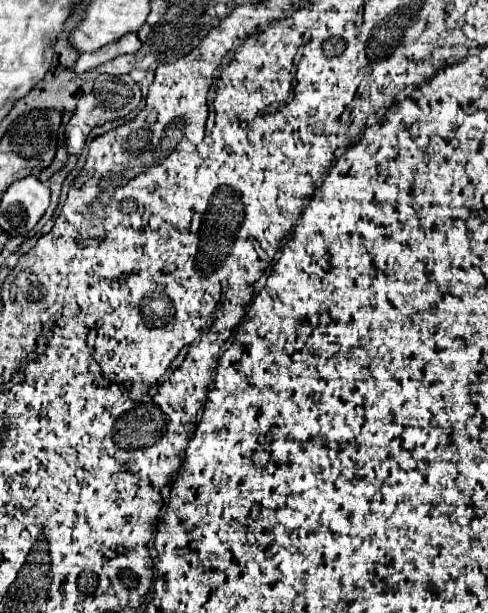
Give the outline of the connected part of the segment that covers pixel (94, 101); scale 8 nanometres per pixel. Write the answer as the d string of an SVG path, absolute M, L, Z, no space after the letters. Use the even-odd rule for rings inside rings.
M101 74L101 76L95 80L95 88L93 88L89 94L85 94L85 96L79 98L77 110L75 110L73 118L69 120L69 124L65 126L67 152L79 156L81 150L83 150L83 146L85 146L85 142L87 142L89 132L91 132L95 126L103 126L105 122L113 122L113 120L117 120L117 118L127 116L129 112L133 112L133 110L139 106L139 100L141 100L139 84L133 82L127 74L125 74L125 76Z

